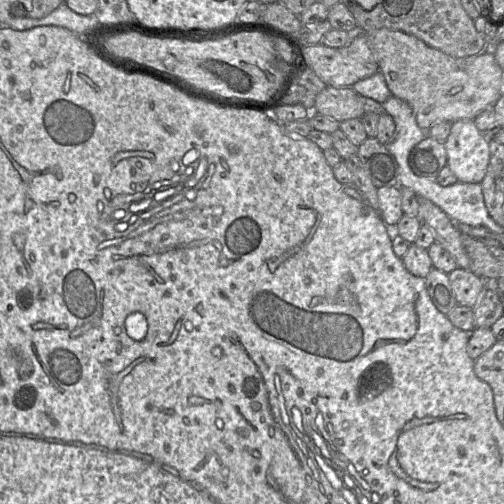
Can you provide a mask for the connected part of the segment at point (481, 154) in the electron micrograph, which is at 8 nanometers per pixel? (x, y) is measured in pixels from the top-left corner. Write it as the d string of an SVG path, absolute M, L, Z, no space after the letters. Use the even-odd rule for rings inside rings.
M474 120L451 123L444 144L447 166L458 182L481 183L489 165L489 141L477 129Z

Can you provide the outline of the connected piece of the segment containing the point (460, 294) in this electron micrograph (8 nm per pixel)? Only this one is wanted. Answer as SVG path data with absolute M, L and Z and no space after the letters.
M456 268L448 273L457 304L473 308L482 290L486 287L486 280L478 277L470 270Z

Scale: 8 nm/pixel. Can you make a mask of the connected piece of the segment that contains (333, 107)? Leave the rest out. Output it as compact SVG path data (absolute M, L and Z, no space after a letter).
M326 86L316 96L313 111L338 122L361 118L364 114L359 94L353 87Z

